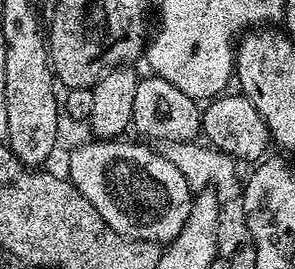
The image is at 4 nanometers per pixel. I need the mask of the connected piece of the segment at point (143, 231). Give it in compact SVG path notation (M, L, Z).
M99 138L91 142L95 144L83 144L80 148L73 149L71 161L67 164L71 171L69 179L81 195L93 202L97 214L105 218L114 232L126 236L128 240L148 240L150 244L166 245L174 240L189 218L193 199L191 187L189 182L185 182L185 174L181 174L181 170L169 162L162 151L143 142L126 144L125 141L123 138Z

